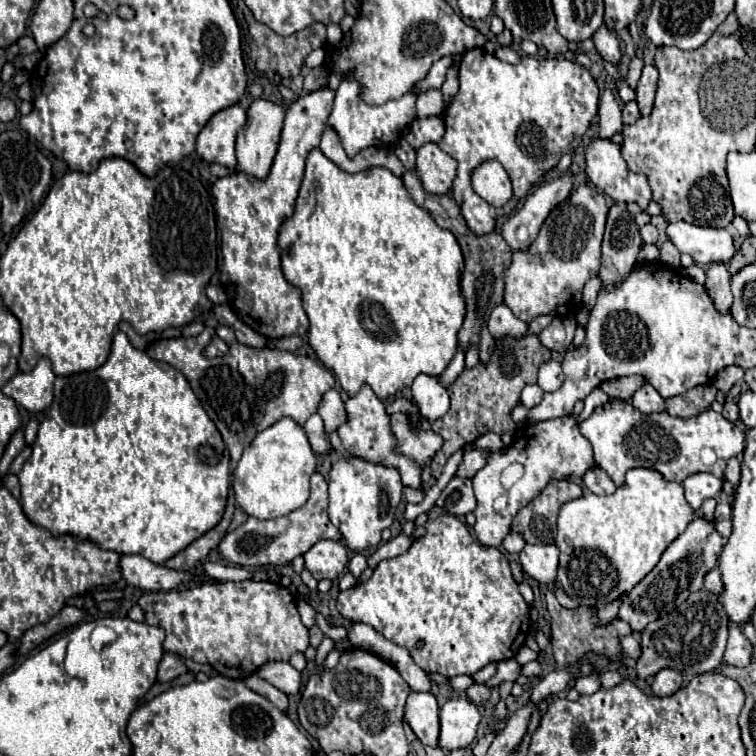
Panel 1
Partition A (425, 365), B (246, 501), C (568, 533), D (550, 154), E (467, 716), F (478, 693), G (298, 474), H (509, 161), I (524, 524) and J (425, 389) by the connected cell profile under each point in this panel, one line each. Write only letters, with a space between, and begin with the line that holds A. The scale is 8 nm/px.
A
B G
C
D H
E
F
I
J

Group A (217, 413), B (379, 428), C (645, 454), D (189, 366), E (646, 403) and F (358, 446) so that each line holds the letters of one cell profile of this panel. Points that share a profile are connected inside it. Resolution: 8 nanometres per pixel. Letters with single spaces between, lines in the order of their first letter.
A D
B F
C
E

